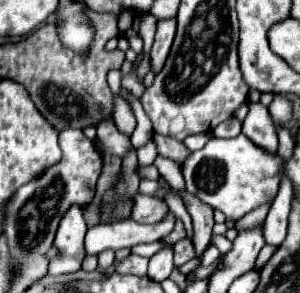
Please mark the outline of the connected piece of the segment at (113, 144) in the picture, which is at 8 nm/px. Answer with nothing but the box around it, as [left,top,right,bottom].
[97,118,129,158]

